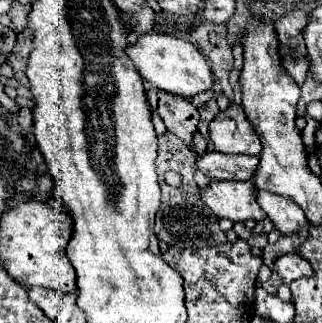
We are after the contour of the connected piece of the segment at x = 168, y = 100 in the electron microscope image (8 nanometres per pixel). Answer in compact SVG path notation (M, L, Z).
M146 84L148 92L148 102L152 110L164 120L166 128L170 134L178 136L192 148L192 134L196 132L198 126L198 108L188 102L186 98L180 98L176 94L168 94L166 90L160 90L156 86Z

